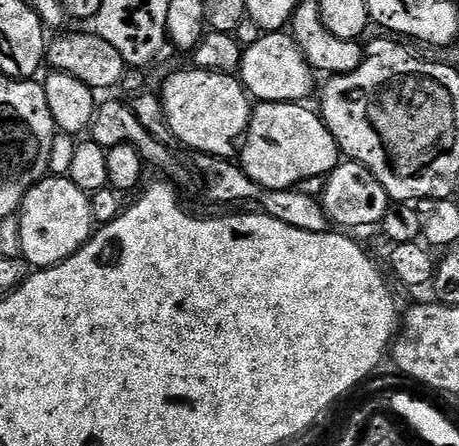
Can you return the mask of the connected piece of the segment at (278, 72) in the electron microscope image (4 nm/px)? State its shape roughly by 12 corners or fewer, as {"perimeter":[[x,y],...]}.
{"perimeter":[[292,34],[244,48],[239,78],[254,100],[301,103],[315,72]]}

